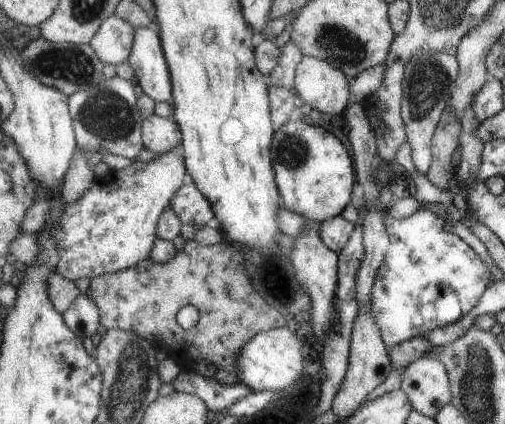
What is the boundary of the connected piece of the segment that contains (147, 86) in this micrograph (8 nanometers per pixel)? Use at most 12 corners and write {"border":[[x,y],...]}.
{"border":[[156,26],[136,28],[128,60],[143,92],[174,108],[172,76]]}

